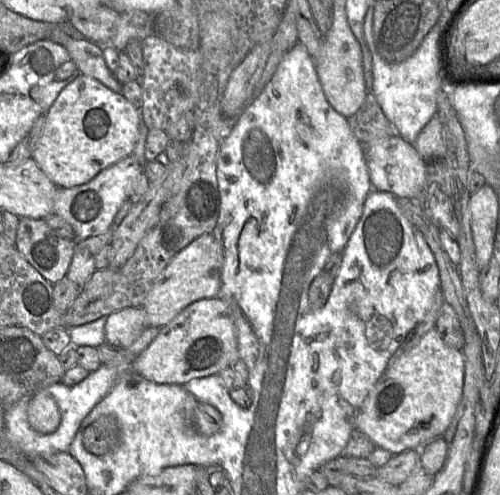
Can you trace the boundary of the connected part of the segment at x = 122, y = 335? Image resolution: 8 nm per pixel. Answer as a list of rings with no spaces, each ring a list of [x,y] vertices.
[[[142,307],[115,311],[107,316],[105,342],[128,349],[147,327],[147,314]]]

